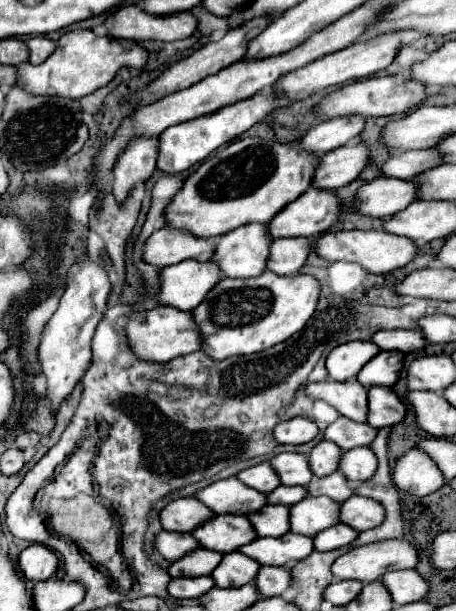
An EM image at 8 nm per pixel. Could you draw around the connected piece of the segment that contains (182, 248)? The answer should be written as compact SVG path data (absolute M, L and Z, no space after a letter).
M163 227L145 241L143 261L153 267L169 267L185 259L203 263L213 257L213 245L213 239L193 237L185 231Z

